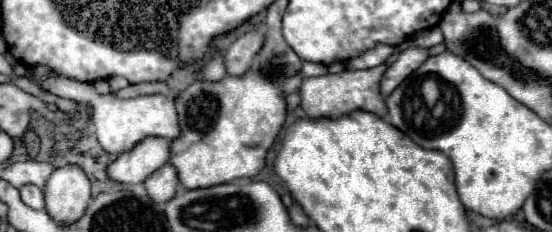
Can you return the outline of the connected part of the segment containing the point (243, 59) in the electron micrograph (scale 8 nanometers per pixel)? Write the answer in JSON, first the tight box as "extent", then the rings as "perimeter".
{"extent":[225,26,263,76],"perimeter":[[[259,26],[251,28],[249,32],[245,32],[243,36],[239,36],[227,50],[227,58],[225,58],[225,66],[227,66],[227,74],[231,76],[241,76],[251,68],[253,56],[261,50],[263,46],[263,32]]]}

